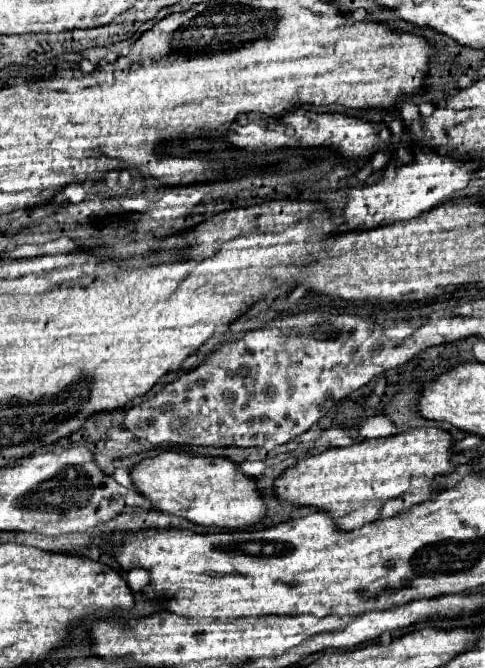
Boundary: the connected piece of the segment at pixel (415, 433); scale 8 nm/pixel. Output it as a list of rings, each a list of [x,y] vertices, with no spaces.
[[[408,429],[392,437],[326,449],[288,467],[274,485],[282,499],[298,507],[328,511],[338,529],[350,531],[372,521],[394,517],[436,497],[444,489],[438,477],[448,477],[458,469],[458,463],[450,459],[456,455],[452,445],[452,435],[444,429]]]

